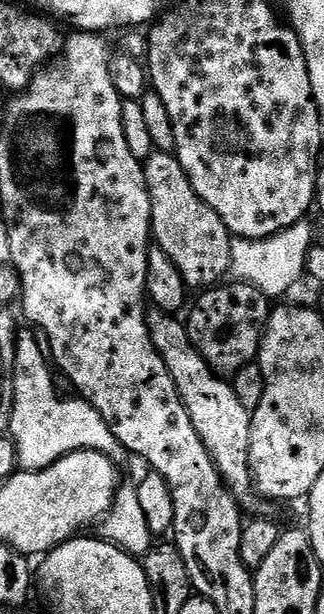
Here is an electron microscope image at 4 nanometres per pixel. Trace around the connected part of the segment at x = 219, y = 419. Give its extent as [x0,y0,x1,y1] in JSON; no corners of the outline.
[147,308,254,499]

